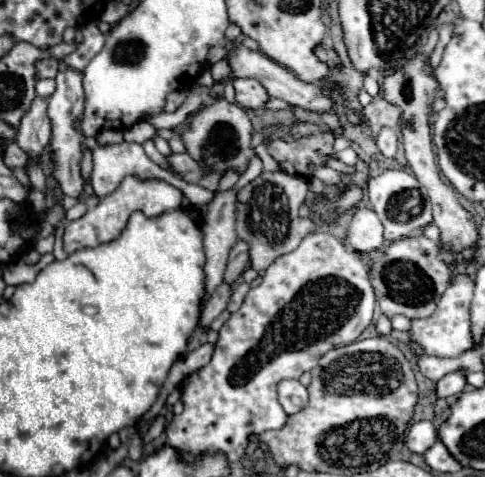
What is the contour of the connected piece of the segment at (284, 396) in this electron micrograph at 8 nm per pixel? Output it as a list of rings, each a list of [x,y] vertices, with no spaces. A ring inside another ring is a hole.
[[[280,380],[278,382],[278,400],[286,414],[296,414],[308,404],[306,386],[300,380]]]

